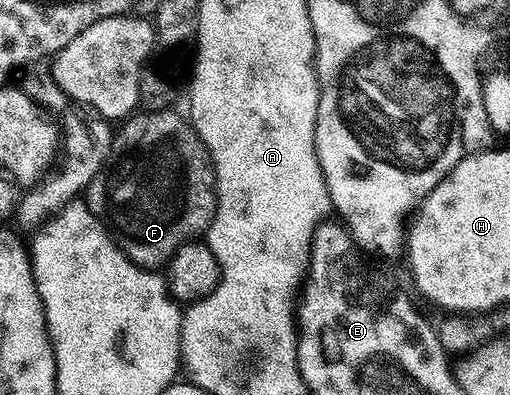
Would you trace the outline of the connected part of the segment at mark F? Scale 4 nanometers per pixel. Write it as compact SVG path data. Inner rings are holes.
M147 109L147 114L135 112L121 123L122 127L117 127L114 143L110 149L110 154L106 158L106 165L101 174L97 178L90 181L89 186L84 191L84 201L90 207L93 214L98 215L103 223L111 231L114 243L122 249L124 253L138 266L147 268L162 268L169 263L171 256L178 251L184 243L197 239L209 227L210 221L214 218L214 210L218 207L218 192L214 184L214 163L210 161L210 154L206 151L206 145L200 140L200 136L190 125L185 117L182 118L178 114L174 114L173 109L155 110Z

